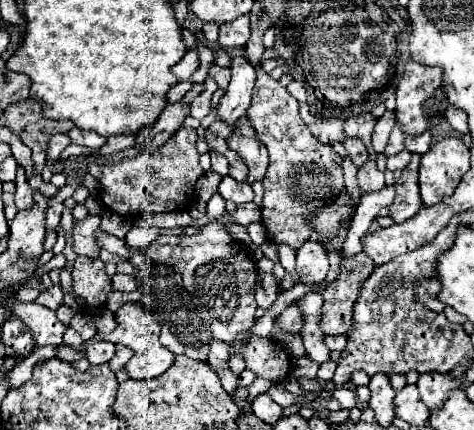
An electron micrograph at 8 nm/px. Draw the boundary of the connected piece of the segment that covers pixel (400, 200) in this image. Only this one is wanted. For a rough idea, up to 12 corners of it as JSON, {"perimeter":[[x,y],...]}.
{"perimeter":[[419,155],[395,183],[389,215],[407,221],[423,207],[417,171]]}

